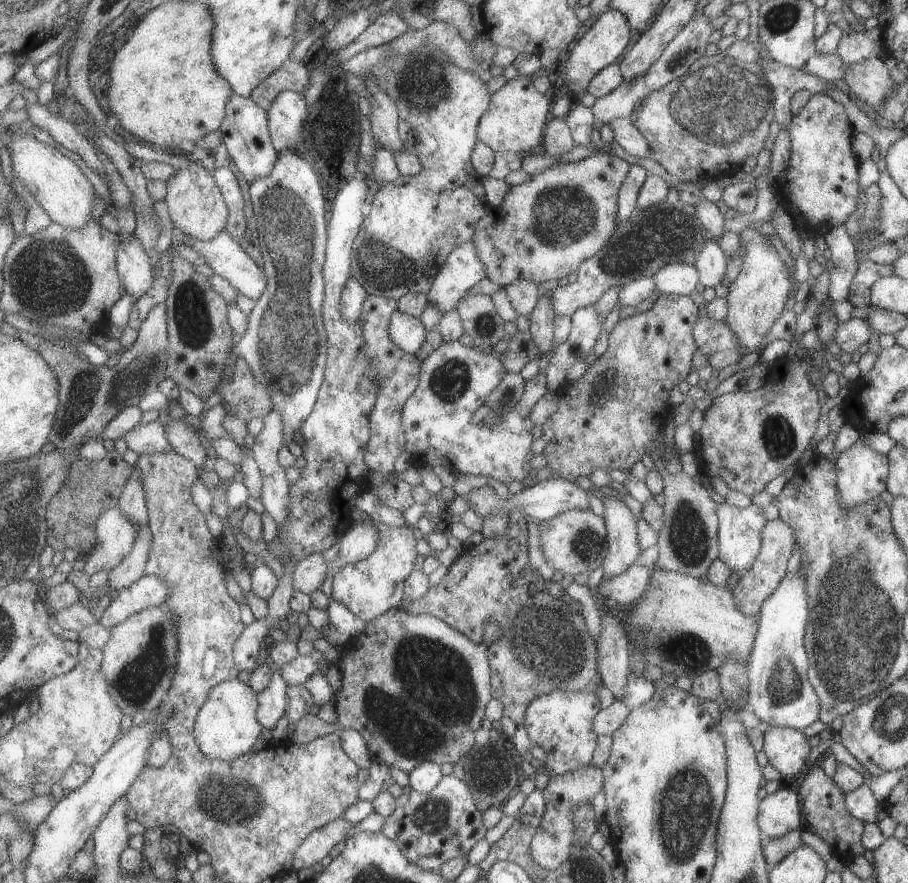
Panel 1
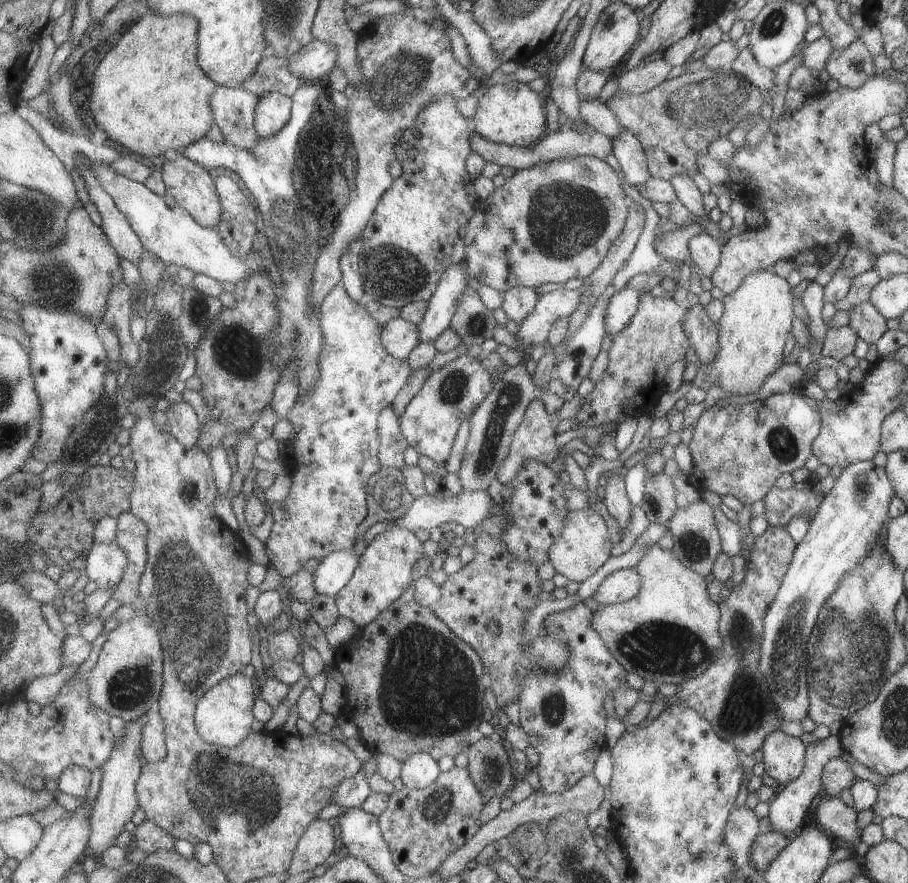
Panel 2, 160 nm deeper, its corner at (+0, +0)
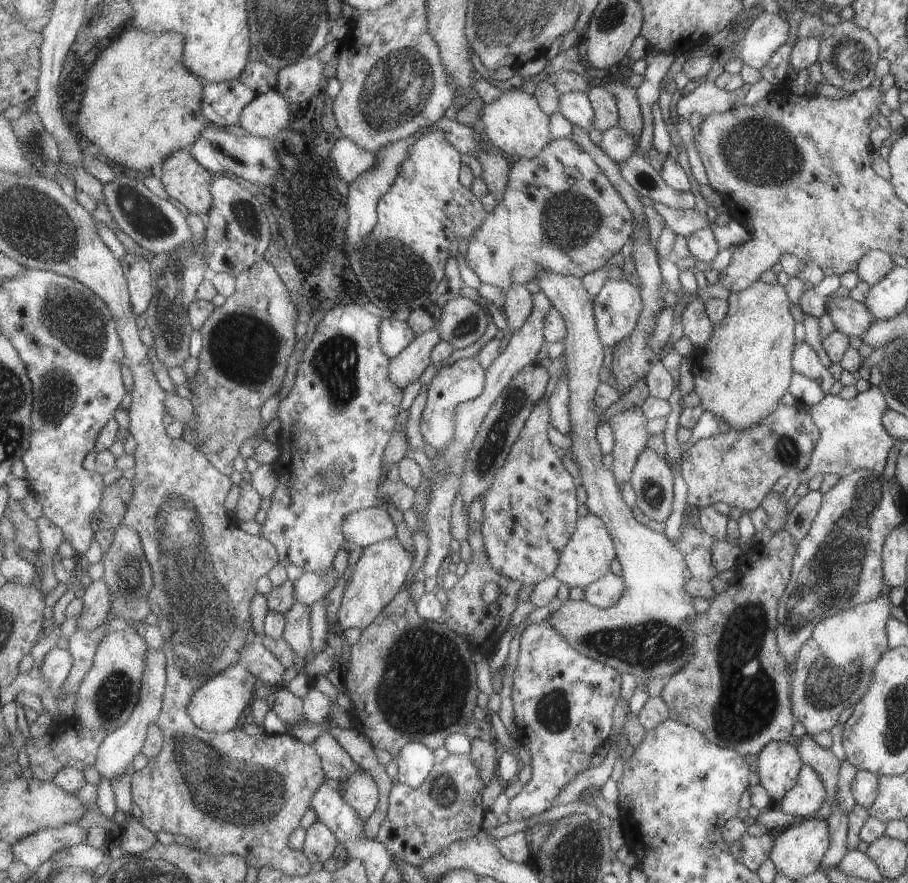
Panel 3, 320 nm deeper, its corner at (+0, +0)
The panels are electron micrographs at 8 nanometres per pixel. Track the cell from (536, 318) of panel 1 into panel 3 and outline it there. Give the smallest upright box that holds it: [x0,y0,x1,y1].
[482,404,583,586]

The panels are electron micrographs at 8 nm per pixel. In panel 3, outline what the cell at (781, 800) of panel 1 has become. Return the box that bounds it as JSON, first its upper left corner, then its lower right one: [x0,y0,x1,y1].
[779,765,825,818]

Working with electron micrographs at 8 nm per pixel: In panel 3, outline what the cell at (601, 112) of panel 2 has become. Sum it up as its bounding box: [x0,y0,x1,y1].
[560,92,596,130]

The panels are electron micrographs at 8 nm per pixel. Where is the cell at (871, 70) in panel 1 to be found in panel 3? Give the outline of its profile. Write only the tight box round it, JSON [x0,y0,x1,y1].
[797,12,880,92]

